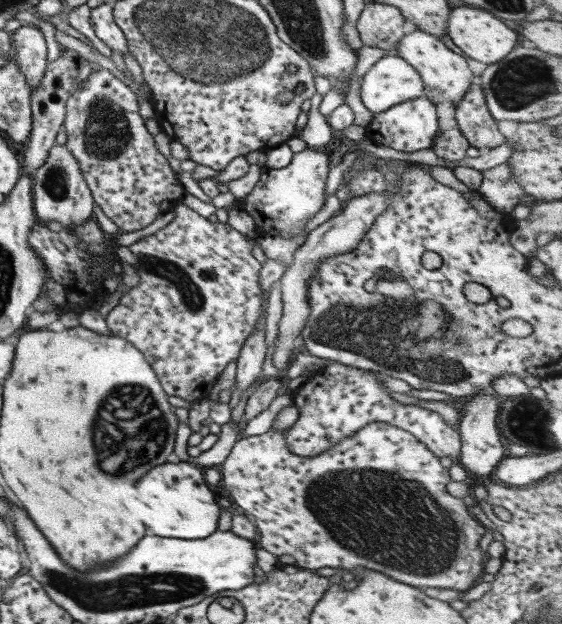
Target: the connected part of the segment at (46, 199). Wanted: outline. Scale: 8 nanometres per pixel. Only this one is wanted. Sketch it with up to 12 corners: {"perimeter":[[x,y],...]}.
{"perimeter":[[67,144],[34,171],[43,223],[76,231],[94,197]]}

